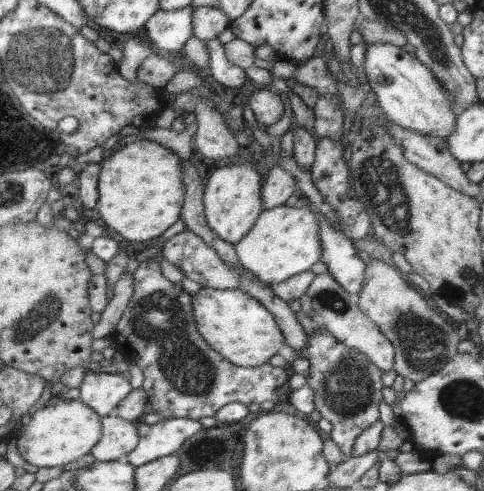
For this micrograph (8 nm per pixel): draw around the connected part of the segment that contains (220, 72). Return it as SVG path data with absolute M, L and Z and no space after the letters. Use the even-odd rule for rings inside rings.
M218 36L205 42L210 52L209 77L212 77L213 82L216 84L222 83L222 85L232 87L232 89L240 89L243 85L246 85L245 81L248 79L245 75L245 69L228 61L225 45L218 40Z

